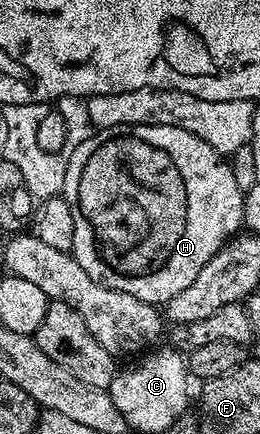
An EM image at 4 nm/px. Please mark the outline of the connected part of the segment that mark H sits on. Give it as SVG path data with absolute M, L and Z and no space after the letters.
M118 125L112 129L99 129L93 131L74 150L70 158L70 166L66 166L66 178L64 179L64 201L70 206L70 214L74 217L74 242L72 243L71 255L75 256L78 266L90 274L99 284L105 284L107 288L122 290L126 294L134 294L147 304L157 306L167 305L174 294L182 294L198 273L202 266L214 258L224 249L224 245L241 231L244 223L244 193L240 191L238 182L234 182L232 165L221 153L215 152L202 138L190 134L190 130L182 130L178 126L170 125Z

